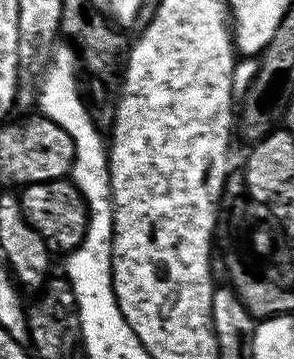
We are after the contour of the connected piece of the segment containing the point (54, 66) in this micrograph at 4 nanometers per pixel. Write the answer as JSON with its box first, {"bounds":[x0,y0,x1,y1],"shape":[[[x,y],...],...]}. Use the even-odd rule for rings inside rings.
{"bounds":[36,52,114,271],"shape":[[[73,52],[53,54],[52,60],[46,67],[38,82],[38,96],[36,105],[41,116],[52,119],[68,135],[72,135],[74,144],[74,166],[68,177],[80,191],[86,204],[86,234],[78,246],[65,254],[70,265],[102,265],[102,269],[109,271],[114,262],[114,200],[110,186],[110,159],[108,145],[104,140],[94,120],[90,117],[88,105],[82,102],[78,94],[78,81],[74,78],[76,57]]]}

